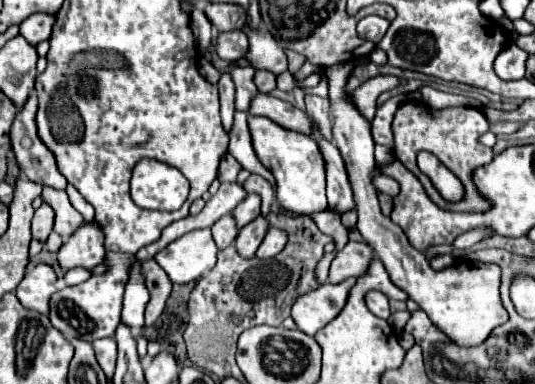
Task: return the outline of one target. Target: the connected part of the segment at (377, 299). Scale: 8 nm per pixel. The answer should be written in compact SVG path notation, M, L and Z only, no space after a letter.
M373 290L373 292L369 292L369 294L365 296L365 300L367 300L367 308L369 308L375 316L379 316L379 318L383 318L383 320L389 318L389 302L387 302L387 296L385 296L385 294Z

